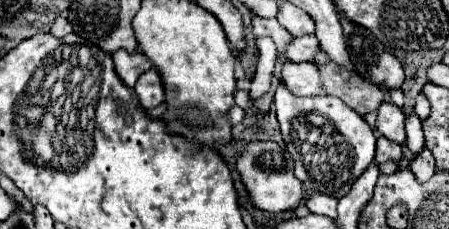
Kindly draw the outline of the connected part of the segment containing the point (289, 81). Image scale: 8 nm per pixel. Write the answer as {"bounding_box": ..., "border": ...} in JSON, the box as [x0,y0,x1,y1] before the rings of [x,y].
{"bounding_box":[280,62,326,96],"border":[[[284,62],[280,80],[288,86],[292,94],[298,94],[298,96],[326,94],[322,80],[320,80],[320,70],[314,62],[306,62],[306,64]]]}

